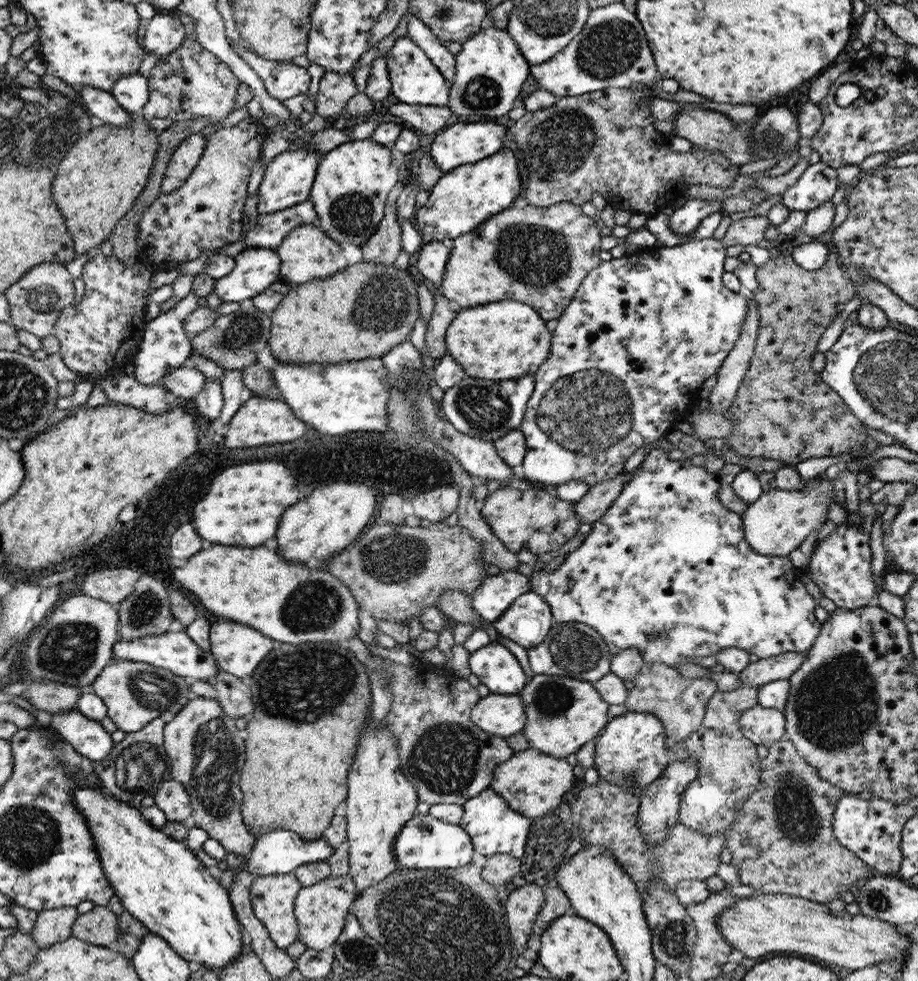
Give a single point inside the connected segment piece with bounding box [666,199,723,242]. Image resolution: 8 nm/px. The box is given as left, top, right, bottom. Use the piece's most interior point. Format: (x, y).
(682, 222)

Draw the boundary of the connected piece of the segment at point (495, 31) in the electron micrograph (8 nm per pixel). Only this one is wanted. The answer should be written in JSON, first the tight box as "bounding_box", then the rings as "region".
{"bounding_box":[447,26,531,122],"region":[[[488,26],[461,42],[456,58],[456,79],[450,84],[447,106],[458,116],[478,116],[476,122],[486,122],[506,116],[518,100],[531,66],[522,56],[507,30]]]}

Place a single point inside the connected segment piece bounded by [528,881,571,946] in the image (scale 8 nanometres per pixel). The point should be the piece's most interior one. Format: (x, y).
(556, 903)

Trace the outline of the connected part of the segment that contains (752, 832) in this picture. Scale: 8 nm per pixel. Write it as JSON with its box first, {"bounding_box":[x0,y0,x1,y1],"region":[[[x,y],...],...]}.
{"bounding_box":[725,738,875,903],"region":[[[782,738],[780,741],[774,742],[772,747],[768,748],[768,756],[766,756],[766,758],[760,759],[759,762],[760,784],[756,787],[756,791],[754,791],[754,793],[748,797],[748,801],[742,805],[742,809],[739,810],[739,814],[736,816],[734,825],[732,825],[732,829],[730,829],[728,834],[725,836],[727,842],[726,845],[732,853],[731,863],[738,868],[740,881],[742,884],[748,884],[748,886],[752,886],[752,888],[757,890],[757,894],[779,893],[799,897],[816,903],[828,903],[832,900],[839,899],[840,893],[854,891],[856,886],[860,885],[862,881],[866,881],[868,877],[875,873],[866,863],[864,863],[860,857],[856,856],[856,854],[854,854],[852,851],[849,851],[848,848],[844,848],[844,846],[842,846],[834,836],[834,811],[836,810],[836,805],[838,804],[840,797],[842,797],[845,792],[842,789],[836,788],[836,786],[826,781],[826,779],[822,779],[822,777],[818,775],[818,769],[816,769],[814,766],[811,766],[796,751],[795,744],[792,743],[790,739]]]}

